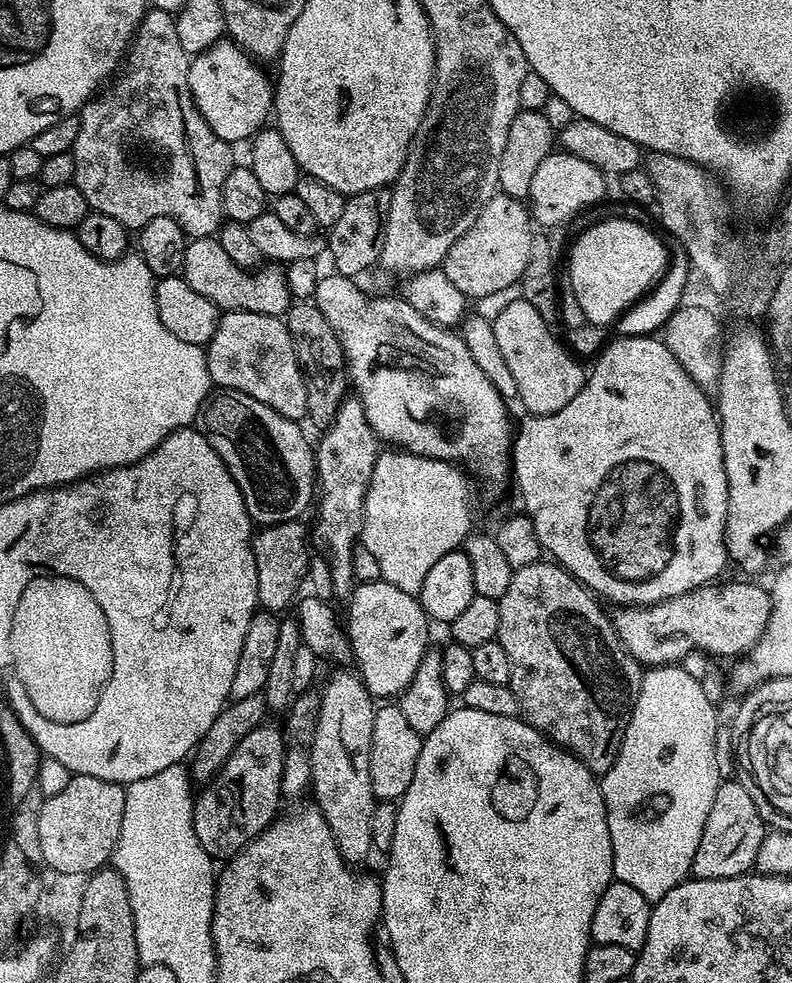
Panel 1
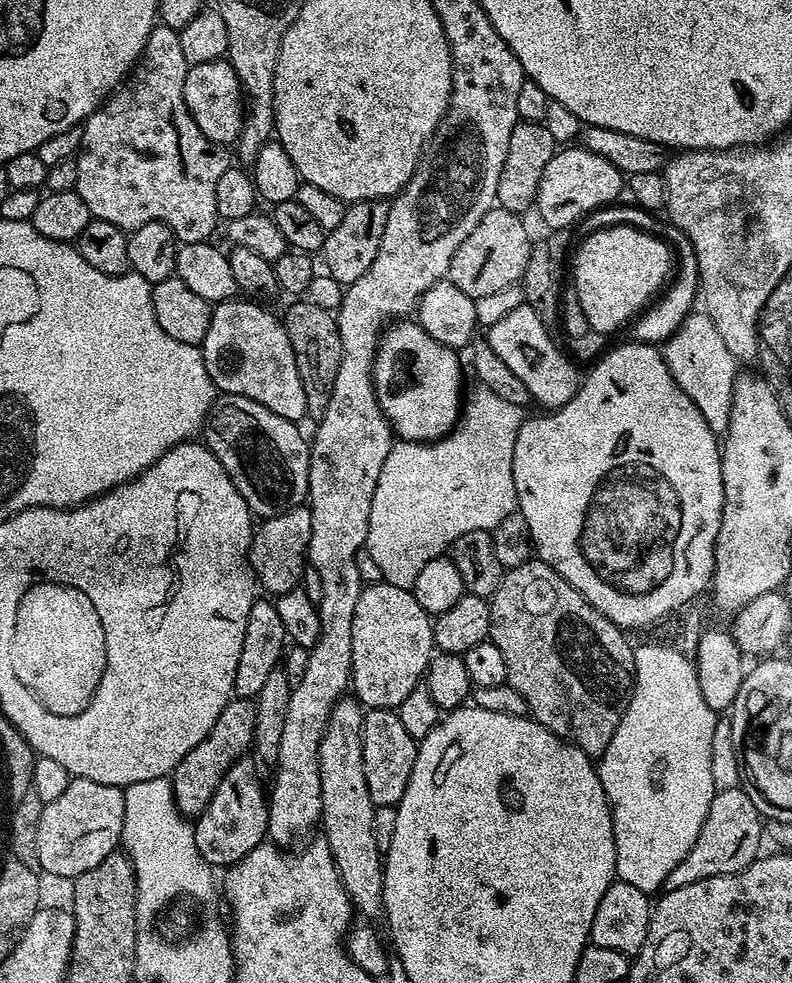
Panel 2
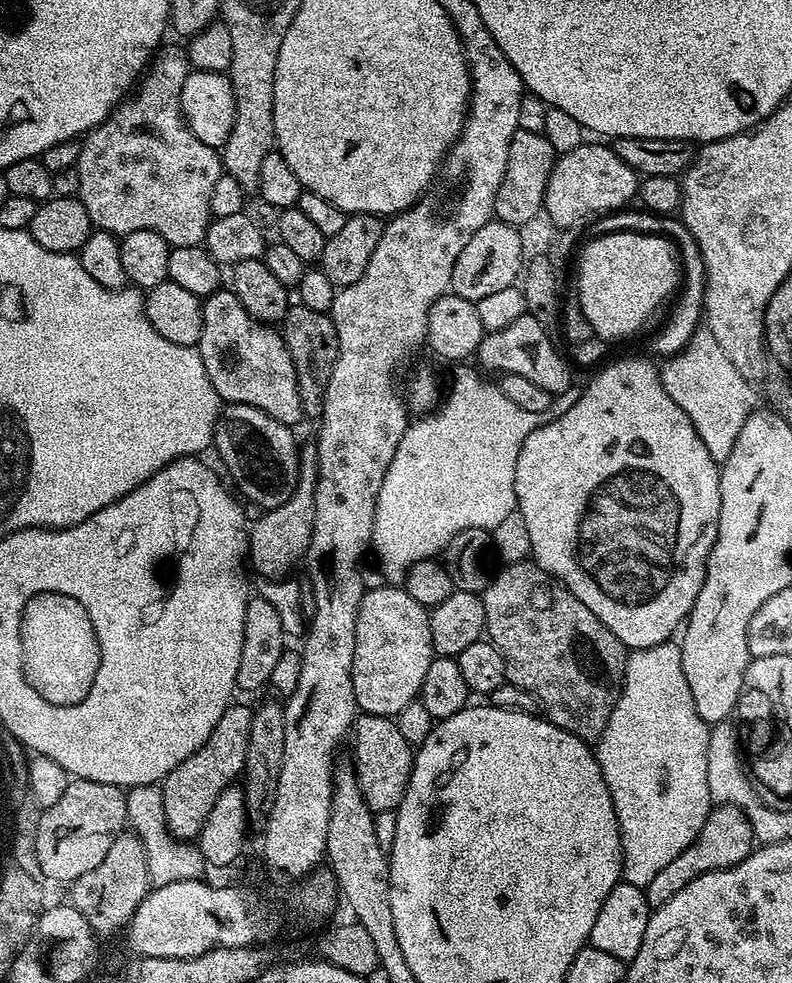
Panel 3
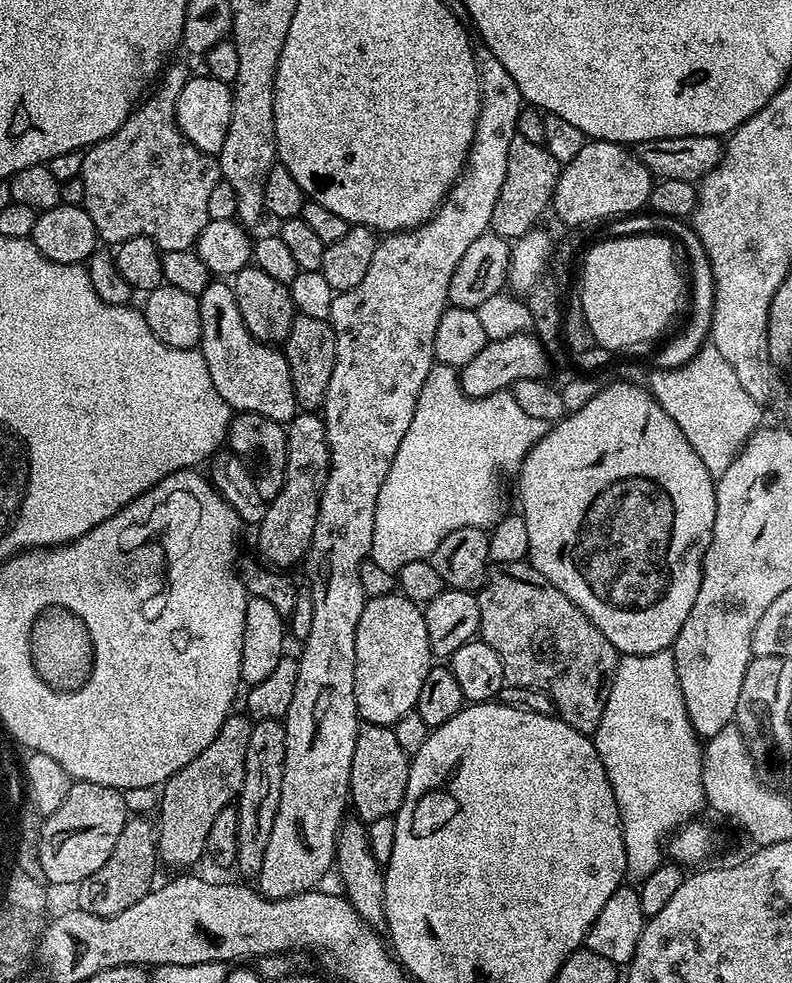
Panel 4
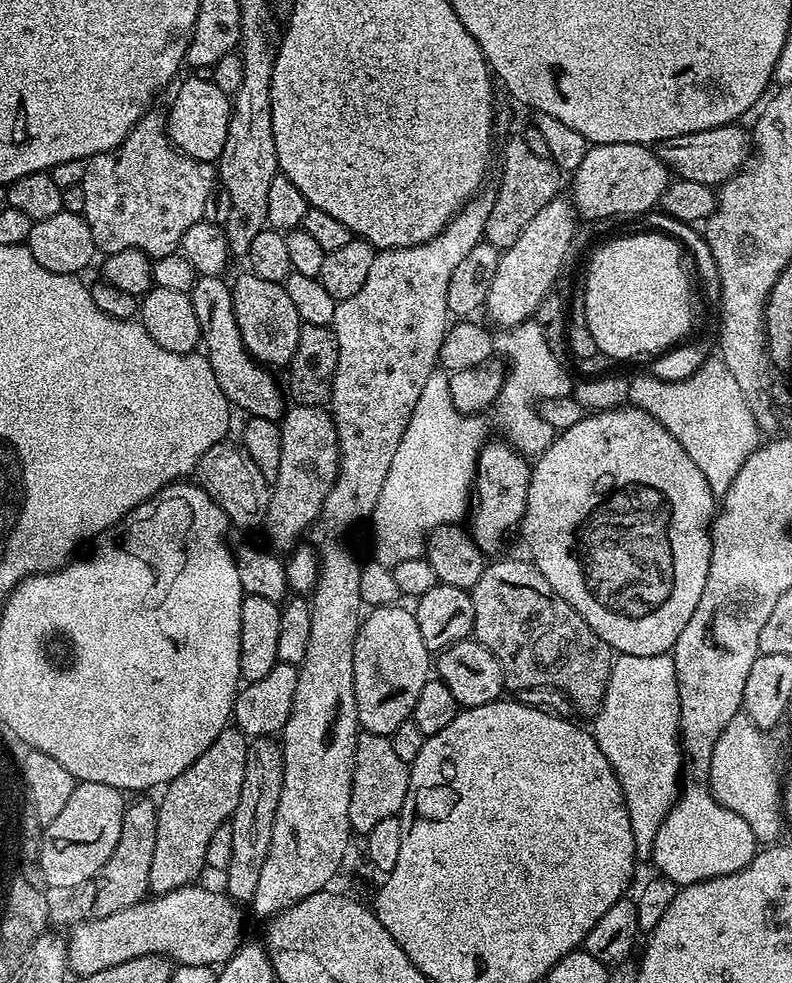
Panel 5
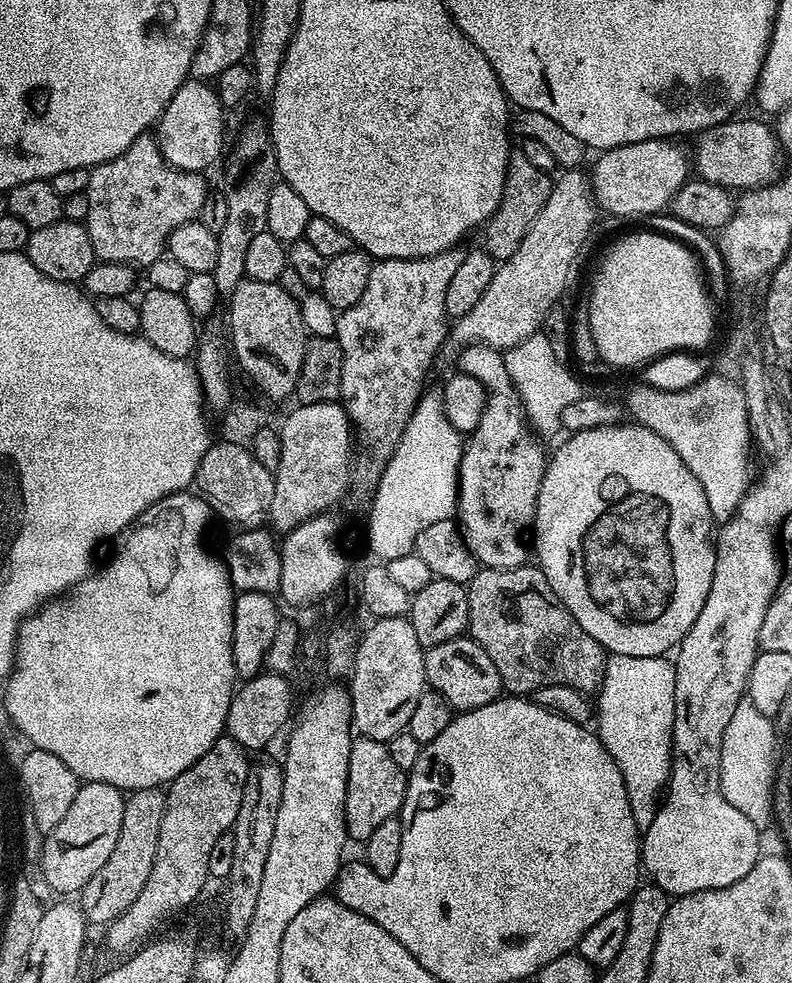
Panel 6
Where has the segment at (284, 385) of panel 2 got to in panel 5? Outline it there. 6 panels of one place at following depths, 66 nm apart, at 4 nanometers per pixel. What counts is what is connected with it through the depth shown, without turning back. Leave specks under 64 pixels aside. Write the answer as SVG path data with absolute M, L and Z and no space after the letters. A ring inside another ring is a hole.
M197 275L196 285L192 287L190 295L194 314L198 314L203 351L214 370L214 378L218 378L218 386L222 386L222 394L226 394L229 404L233 409L240 411L241 408L242 411L248 412L249 417L257 416L279 421L286 411L286 403L284 404L286 396L282 391L281 381L279 384L271 376L273 373L246 350L242 334L238 330L238 322L234 318L234 302L229 281L224 276Z

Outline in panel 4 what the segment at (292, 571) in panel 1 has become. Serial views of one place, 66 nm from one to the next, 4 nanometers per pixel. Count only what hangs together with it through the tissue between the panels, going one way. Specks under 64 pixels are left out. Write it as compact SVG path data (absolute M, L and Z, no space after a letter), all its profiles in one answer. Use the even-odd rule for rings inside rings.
M301 411L289 422L286 431L288 477L279 494L273 500L267 501L265 516L258 525L260 533L256 536L256 544L261 552L259 555L276 570L288 570L291 564L299 565L307 556L330 467L326 430L323 419L317 413Z

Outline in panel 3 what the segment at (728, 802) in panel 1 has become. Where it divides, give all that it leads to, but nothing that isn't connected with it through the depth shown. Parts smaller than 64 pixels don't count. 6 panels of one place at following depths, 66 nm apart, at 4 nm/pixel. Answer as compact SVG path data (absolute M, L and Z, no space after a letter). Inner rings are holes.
M733 804L715 805L694 842L685 852L678 854L678 858L674 858L670 866L665 866L644 889L648 907L653 910L662 907L666 902L670 902L670 898L674 898L674 894L678 894L678 890L682 890L682 886L686 886L694 878L707 872L733 868L738 862L745 860L753 850L754 837L747 814Z

